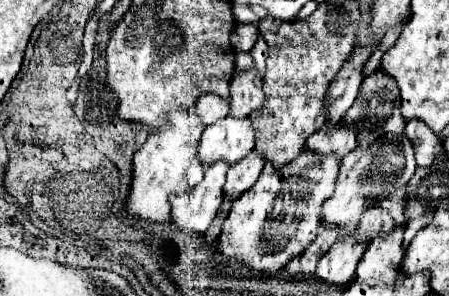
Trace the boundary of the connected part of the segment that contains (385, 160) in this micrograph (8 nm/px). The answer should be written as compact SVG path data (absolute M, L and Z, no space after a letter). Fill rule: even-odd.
M393 135L393 139L379 137L369 147L355 147L341 161L335 193L329 201L323 203L321 221L341 225L343 227L341 235L353 233L361 219L361 213L367 205L385 199L389 193L393 193L397 187L405 185L415 175L417 163L415 163L413 153L415 151L411 149L411 141L407 141L407 137L403 137L403 135Z

